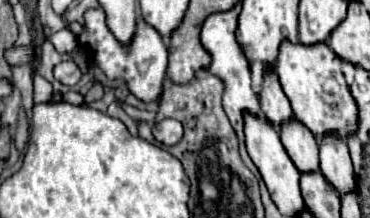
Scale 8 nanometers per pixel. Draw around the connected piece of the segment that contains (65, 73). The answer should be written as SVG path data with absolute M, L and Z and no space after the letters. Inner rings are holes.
M62 60L62 62L56 64L56 68L54 68L54 76L56 76L62 84L74 86L74 84L78 84L78 80L82 78L82 72L80 72L80 68L78 68L72 60Z

